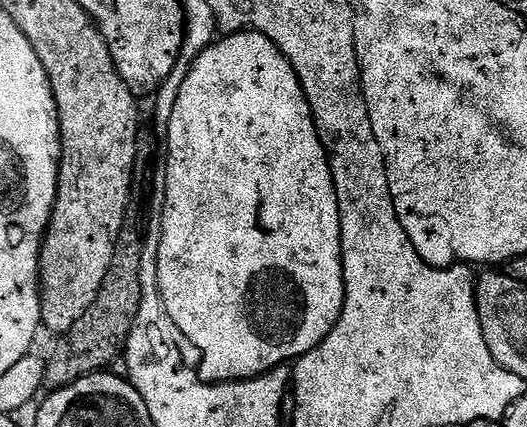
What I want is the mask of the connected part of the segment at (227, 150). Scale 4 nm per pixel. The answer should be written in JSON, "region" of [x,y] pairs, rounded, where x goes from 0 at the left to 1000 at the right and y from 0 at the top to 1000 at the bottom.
{"region":[[[461,70],[412,89],[368,143],[361,171],[353,171],[345,190],[345,204],[338,208],[338,237],[330,237],[330,255],[323,265],[315,333],[319,363],[311,372],[307,407],[311,478],[302,487],[307,536],[300,564],[300,667],[317,754],[328,768],[334,763],[357,792],[359,808],[380,829],[378,895],[442,897],[446,888],[480,888],[484,878],[501,878],[588,827],[588,817],[603,810],[630,778],[649,733],[649,536],[622,365],[615,361],[592,258],[550,143],[543,143],[520,96],[488,73]]]}

